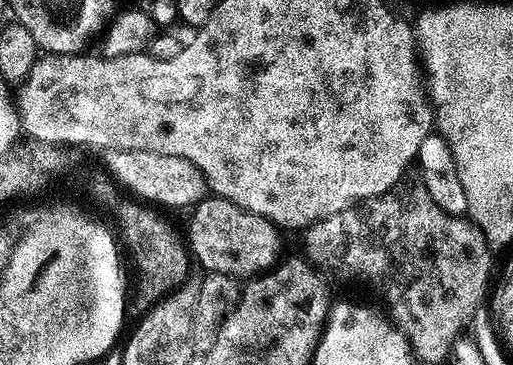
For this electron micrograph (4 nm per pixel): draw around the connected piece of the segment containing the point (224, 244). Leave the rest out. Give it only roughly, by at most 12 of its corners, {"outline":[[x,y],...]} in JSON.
{"outline":[[212,195],[189,217],[202,270],[249,279],[278,258],[278,230]]}

